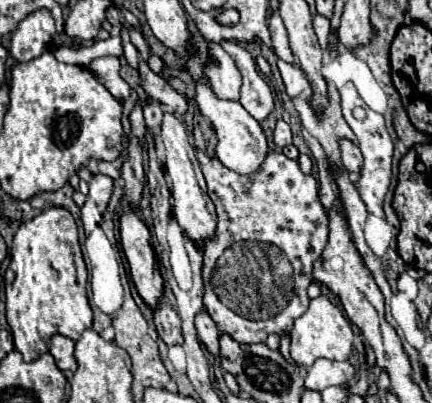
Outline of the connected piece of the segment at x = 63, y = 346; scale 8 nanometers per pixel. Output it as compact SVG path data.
M55 335L51 339L51 349L49 353L55 357L55 363L61 371L75 371L77 369L77 361L73 357L73 349L75 349L75 343L63 335Z

